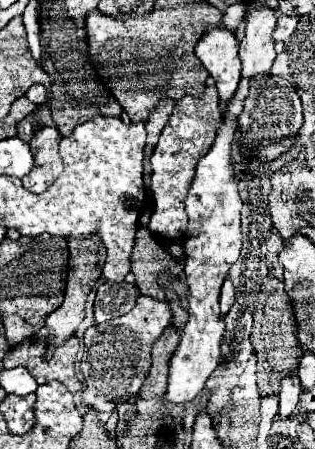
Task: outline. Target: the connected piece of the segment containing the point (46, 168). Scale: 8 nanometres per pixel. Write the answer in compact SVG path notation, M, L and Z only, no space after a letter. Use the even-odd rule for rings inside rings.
M41 127L29 141L37 161L37 169L33 169L29 177L23 177L23 187L27 191L43 193L61 175L63 161L59 157L59 141L61 133L55 127Z

